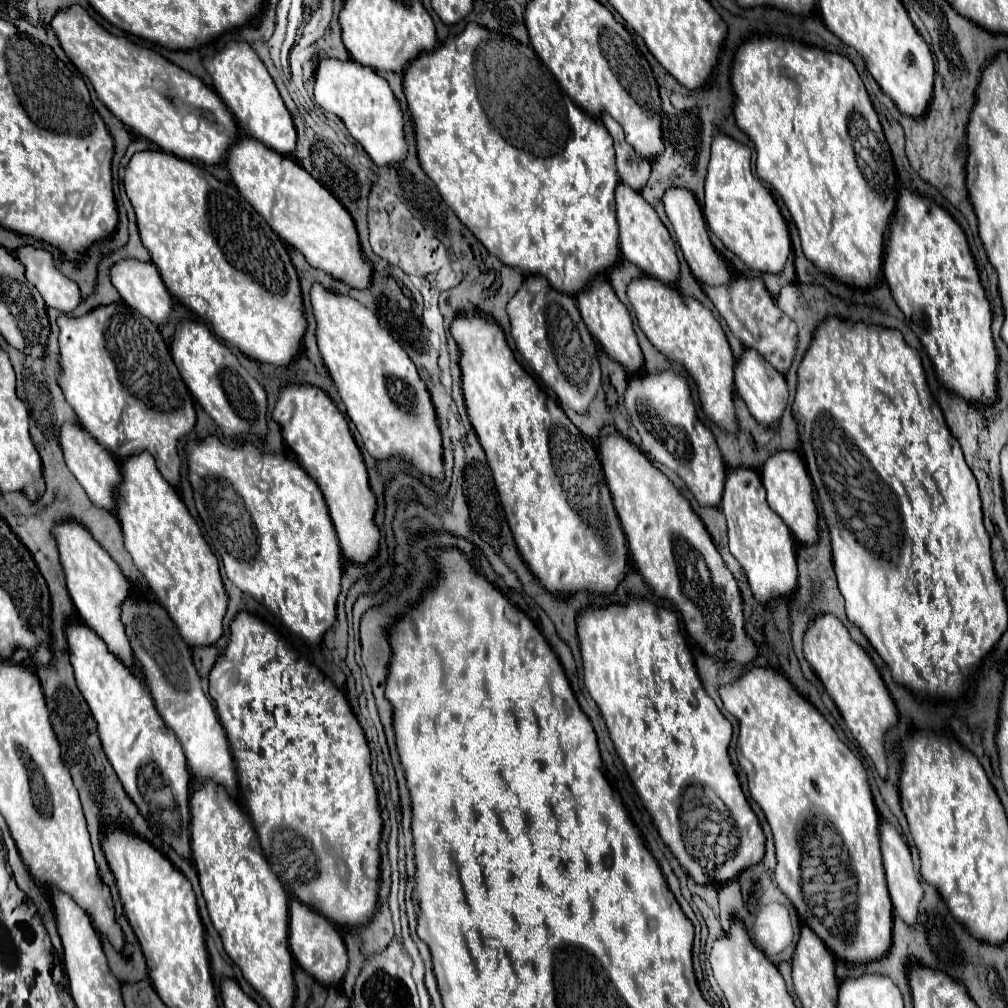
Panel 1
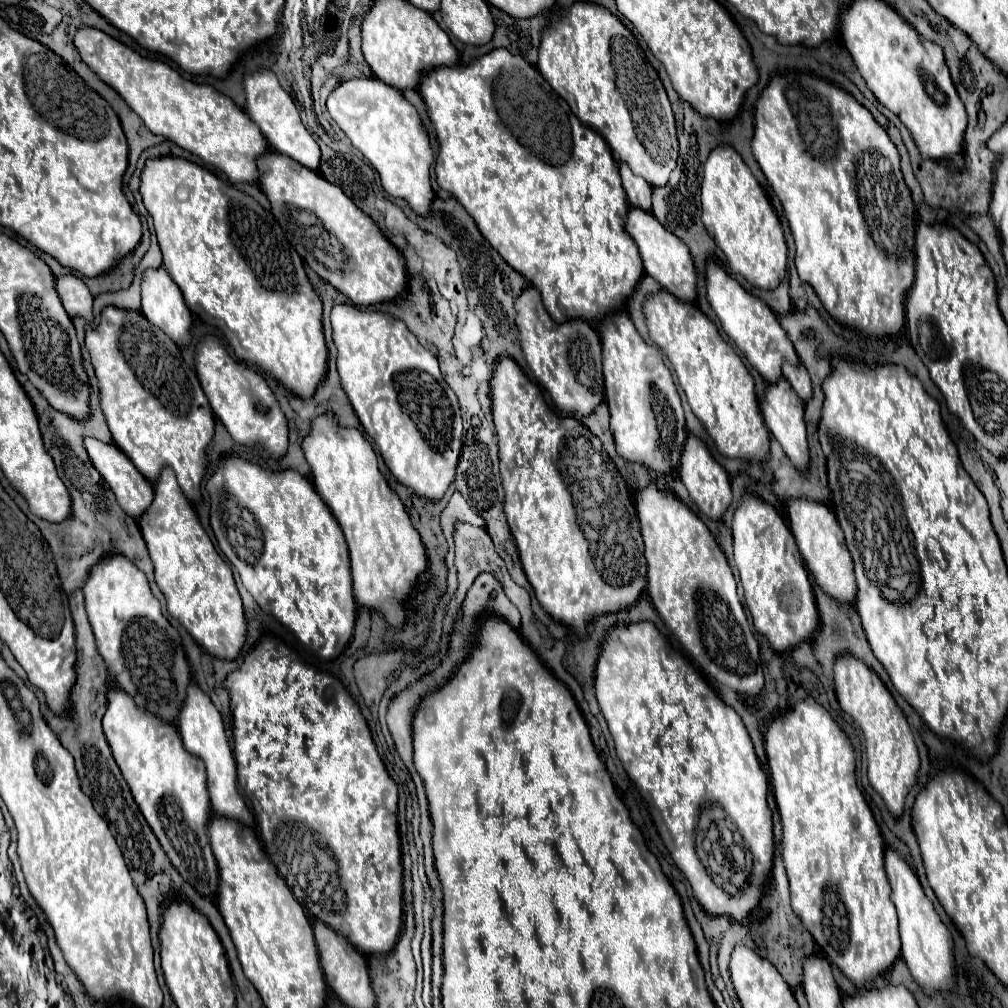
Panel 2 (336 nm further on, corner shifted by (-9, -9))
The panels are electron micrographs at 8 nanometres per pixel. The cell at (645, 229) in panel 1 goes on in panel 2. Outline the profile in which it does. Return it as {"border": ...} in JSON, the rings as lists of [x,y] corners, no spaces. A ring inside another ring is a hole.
{"border":[[[631,207],[625,227],[627,227],[627,233],[633,237],[633,241],[637,243],[645,273],[651,275],[657,283],[661,283],[677,299],[693,301],[697,297],[697,287],[695,287],[697,277],[695,277],[691,253],[685,247],[685,243],[681,239],[677,239],[671,231],[667,231],[649,211],[643,211],[639,207]]]}

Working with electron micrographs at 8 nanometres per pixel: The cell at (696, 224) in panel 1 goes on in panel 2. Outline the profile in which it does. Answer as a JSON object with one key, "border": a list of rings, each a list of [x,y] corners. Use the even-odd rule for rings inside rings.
{"border":[[[707,263],[705,267],[705,287],[707,287],[707,299],[713,307],[715,315],[721,321],[723,331],[729,339],[735,341],[735,345],[743,351],[747,361],[765,377],[765,381],[775,383],[781,377],[781,365],[785,361],[797,363],[799,357],[787,337],[787,333],[781,329],[777,317],[773,311],[765,305],[765,301],[753,297],[743,289],[739,281],[735,281],[721,265]]]}

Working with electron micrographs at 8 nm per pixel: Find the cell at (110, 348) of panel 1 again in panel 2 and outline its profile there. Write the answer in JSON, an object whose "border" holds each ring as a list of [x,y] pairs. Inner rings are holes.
{"border":[[[105,307],[101,311],[99,327],[85,331],[85,345],[99,381],[99,403],[113,435],[113,443],[149,481],[155,481],[163,467],[173,467],[185,497],[189,501],[199,501],[201,479],[205,471],[205,449],[213,439],[215,419],[199,379],[195,371],[183,361],[179,347],[163,331],[151,325],[141,311],[125,311],[119,307]]]}

